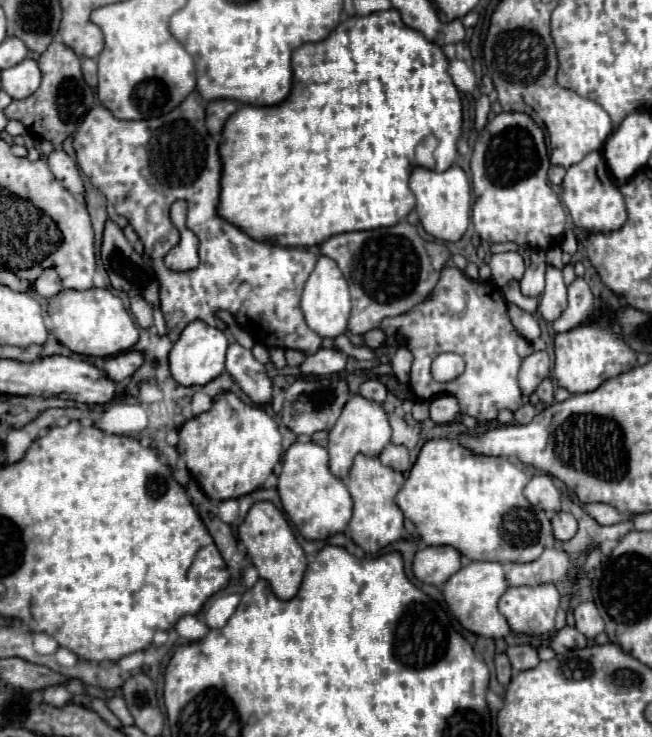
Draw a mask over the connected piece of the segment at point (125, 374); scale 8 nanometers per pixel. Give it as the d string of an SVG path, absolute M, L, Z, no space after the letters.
M130 350L130 352L122 352L118 356L112 356L108 358L104 364L102 364L102 370L106 374L108 380L112 382L122 382L126 378L130 378L144 362L144 356L136 350Z

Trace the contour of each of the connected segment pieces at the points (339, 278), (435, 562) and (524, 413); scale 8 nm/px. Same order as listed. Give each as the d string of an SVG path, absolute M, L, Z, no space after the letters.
M328 256L318 258L316 268L306 280L306 286L302 292L302 312L304 312L306 324L322 338L336 338L346 332L348 316L350 316L350 294L348 294L346 278L342 276L342 270L332 258Z
M426 546L416 552L414 576L426 584L444 584L462 568L460 552L452 546Z
M524 404L522 408L518 408L516 412L514 412L514 418L516 418L516 422L518 424L528 424L532 418L534 418L534 406L532 404Z

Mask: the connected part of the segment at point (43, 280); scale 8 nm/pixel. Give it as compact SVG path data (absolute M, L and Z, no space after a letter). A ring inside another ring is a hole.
M54 268L44 270L42 276L34 282L34 290L36 290L40 296L44 296L44 298L56 296L56 294L62 290L62 282L60 282L56 270L54 270Z

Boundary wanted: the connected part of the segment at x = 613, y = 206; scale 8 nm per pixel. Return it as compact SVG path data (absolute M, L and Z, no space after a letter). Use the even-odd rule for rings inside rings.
M590 152L582 162L568 168L564 178L562 202L572 214L572 220L580 228L588 228L590 232L612 232L618 230L626 222L626 208L622 194L612 182L606 162L600 152Z

